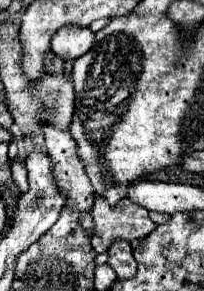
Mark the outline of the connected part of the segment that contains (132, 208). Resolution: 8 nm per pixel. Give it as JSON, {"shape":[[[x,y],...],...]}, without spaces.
{"shape":[[[96,197],[92,207],[92,217],[96,225],[96,235],[92,237],[92,247],[96,253],[104,253],[118,239],[128,243],[150,235],[156,223],[148,217],[148,211],[130,199],[122,199],[116,207],[108,207],[102,197]]]}

